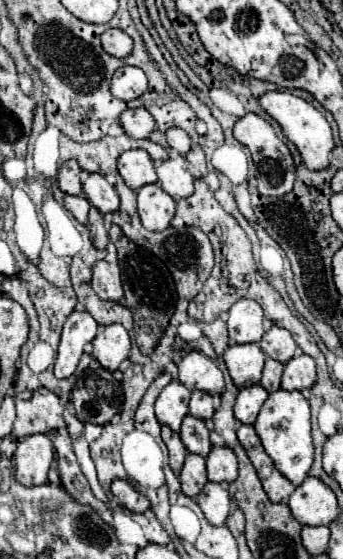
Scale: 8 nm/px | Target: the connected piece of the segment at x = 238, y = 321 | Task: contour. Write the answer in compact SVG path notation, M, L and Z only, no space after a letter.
M239 300L229 310L231 344L257 344L263 336L263 310L255 300Z

